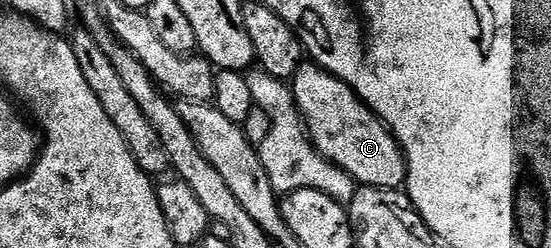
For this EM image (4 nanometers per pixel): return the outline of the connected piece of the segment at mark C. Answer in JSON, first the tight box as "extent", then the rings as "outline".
{"extent":[292,61,406,189],"outline":[[[304,61],[298,66],[298,71],[293,77],[292,90],[310,142],[329,163],[334,163],[340,169],[347,171],[355,184],[364,187],[398,189],[405,184],[406,157],[402,154],[402,147],[390,128],[374,114],[372,108],[343,79],[337,79],[334,74],[325,71],[313,61]]]}

